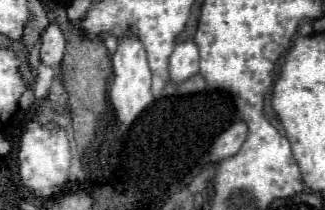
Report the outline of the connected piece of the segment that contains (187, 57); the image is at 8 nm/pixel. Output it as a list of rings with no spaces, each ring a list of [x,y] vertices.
[[[193,41],[179,43],[169,57],[169,81],[181,83],[199,73],[199,51]]]

